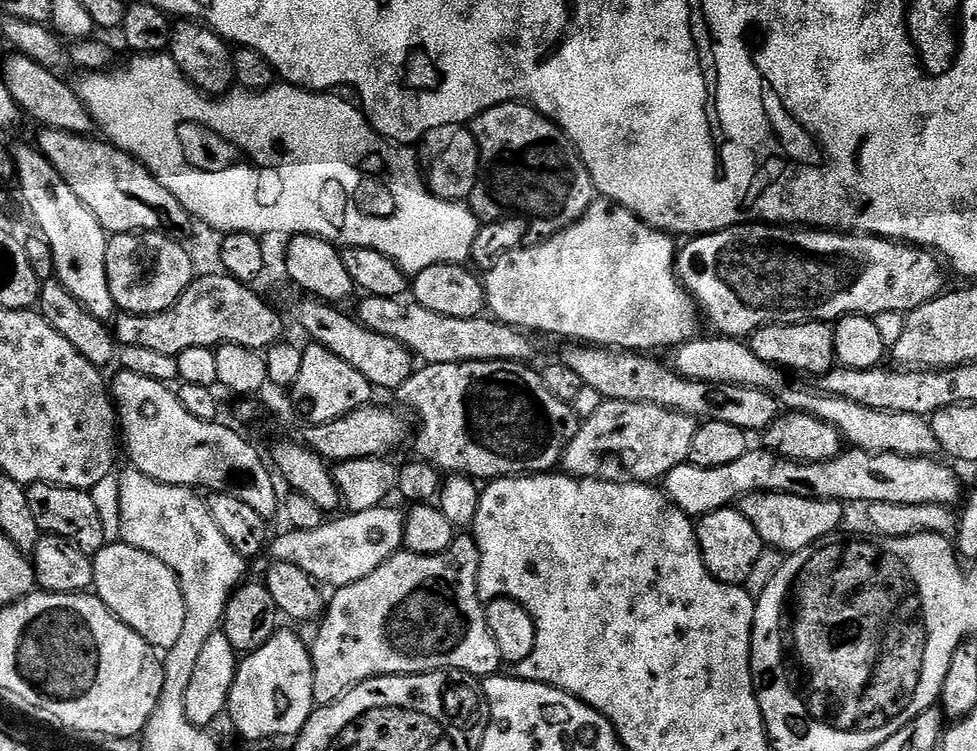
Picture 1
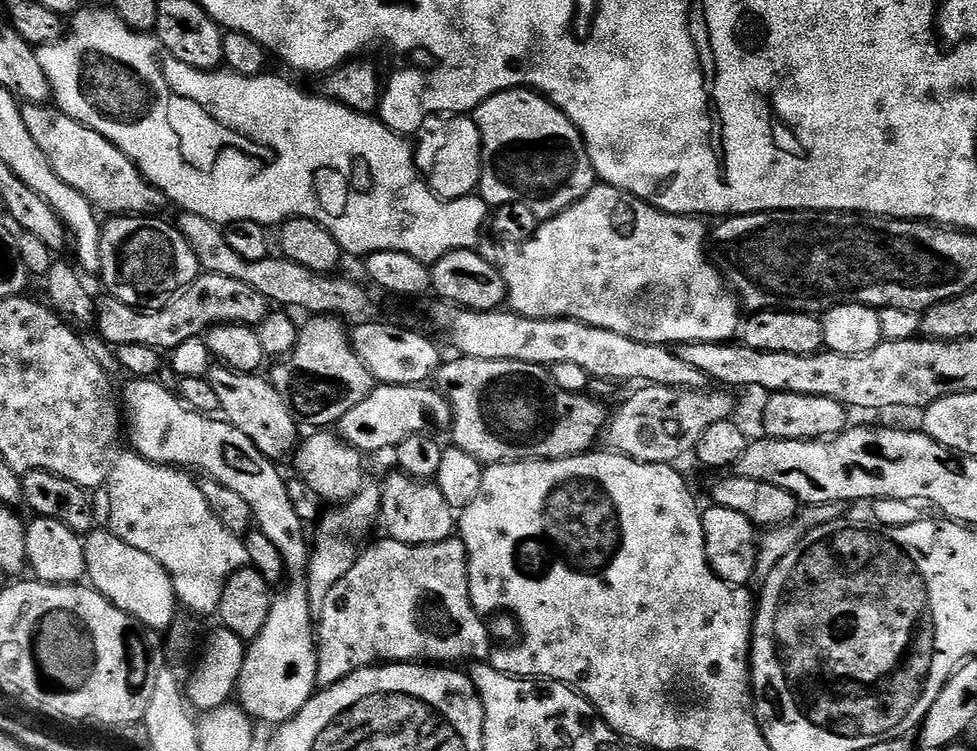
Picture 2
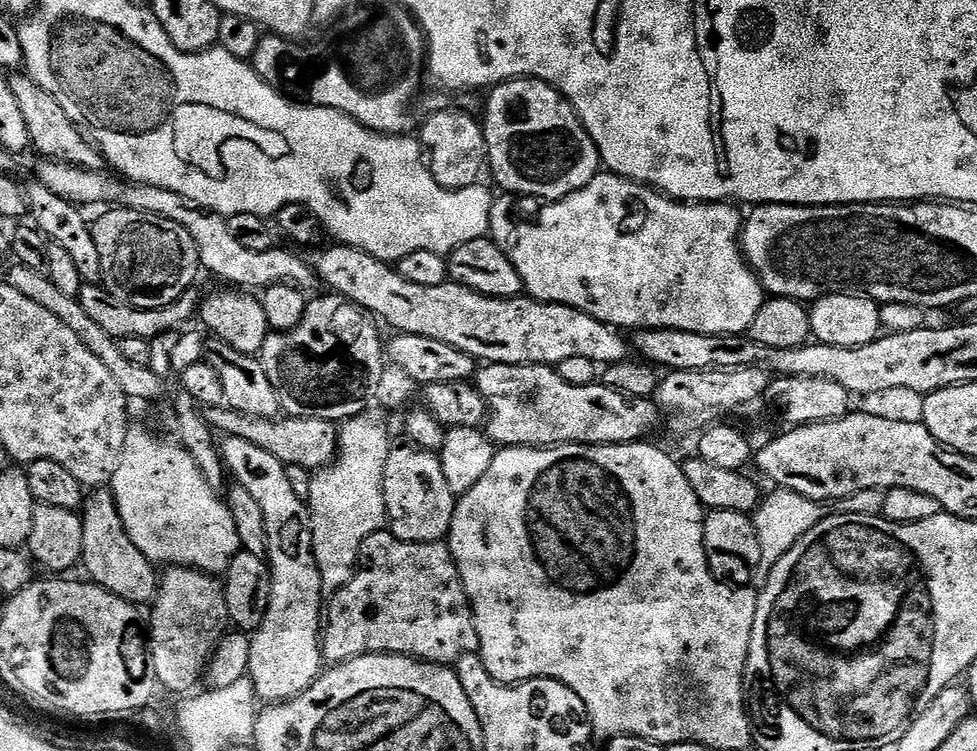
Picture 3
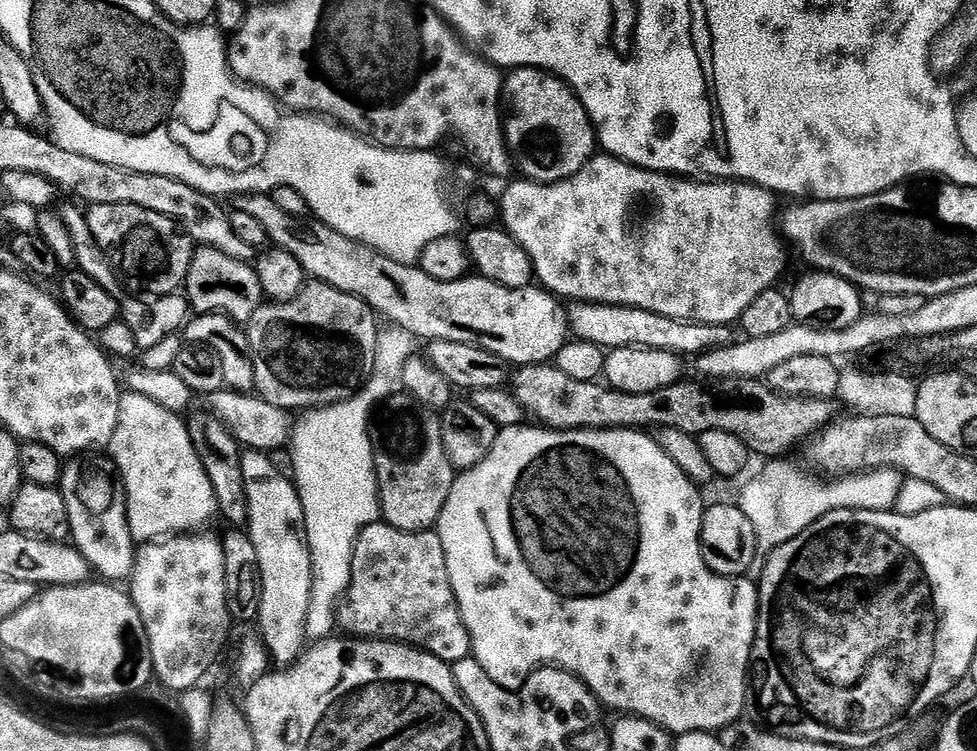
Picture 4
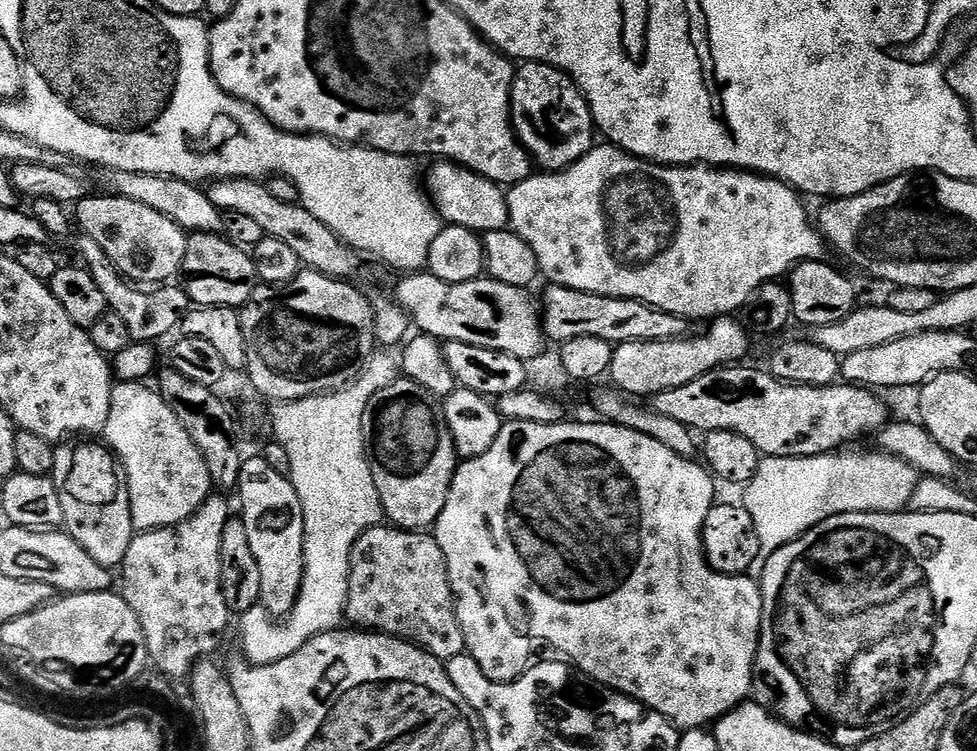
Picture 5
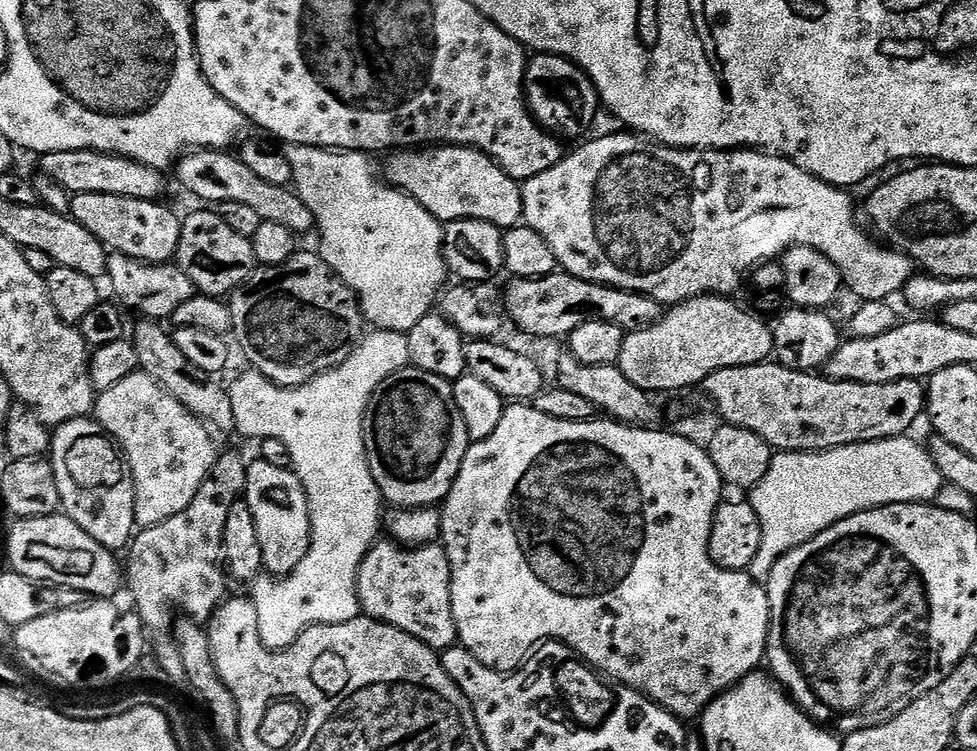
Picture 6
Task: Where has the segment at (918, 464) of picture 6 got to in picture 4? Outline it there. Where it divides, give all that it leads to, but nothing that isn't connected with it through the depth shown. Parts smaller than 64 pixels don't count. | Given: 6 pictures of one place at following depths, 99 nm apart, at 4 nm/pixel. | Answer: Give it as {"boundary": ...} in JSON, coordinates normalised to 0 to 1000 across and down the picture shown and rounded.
{"boundary":[[[802,615],[783,617],[786,619],[779,626],[778,635],[768,640],[759,651],[757,666],[755,664],[755,675],[772,699],[775,731],[782,738],[809,722],[847,682],[863,676],[896,682],[914,680],[919,666],[919,652],[923,652],[926,640],[926,635],[913,623],[897,623],[894,628],[882,628],[879,634],[865,634],[846,642],[834,632],[831,635],[817,628],[809,618],[798,617]]]}

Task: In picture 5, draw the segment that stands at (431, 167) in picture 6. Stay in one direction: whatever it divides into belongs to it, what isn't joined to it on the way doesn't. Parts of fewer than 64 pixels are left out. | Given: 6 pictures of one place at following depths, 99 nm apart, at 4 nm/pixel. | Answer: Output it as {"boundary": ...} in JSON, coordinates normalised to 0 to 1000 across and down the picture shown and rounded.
{"boundary":[[[447,212],[436,234],[436,256],[455,300],[468,298],[483,309],[514,309],[521,302],[520,262],[513,246],[461,213]]]}

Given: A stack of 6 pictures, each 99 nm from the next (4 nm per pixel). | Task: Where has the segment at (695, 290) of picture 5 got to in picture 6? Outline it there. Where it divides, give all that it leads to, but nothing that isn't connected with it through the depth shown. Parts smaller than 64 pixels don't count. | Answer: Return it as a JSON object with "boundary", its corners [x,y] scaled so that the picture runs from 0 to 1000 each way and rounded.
{"boundary":[[[639,178],[643,181],[614,181],[611,186],[603,185],[601,189],[603,192],[595,190],[593,194],[595,197],[590,197],[580,204],[577,212],[571,214],[569,220],[567,220],[563,226],[559,226],[555,232],[551,232],[547,237],[542,237],[541,240],[535,241],[534,254],[536,258],[536,290],[535,297],[539,300],[539,302],[545,304],[555,314],[563,328],[563,333],[567,333],[567,344],[569,345],[570,353],[576,361],[580,362],[583,368],[591,368],[592,370],[596,370],[600,375],[604,375],[605,378],[619,378],[620,381],[624,381],[625,383],[636,383],[637,386],[641,386],[642,389],[652,389],[653,391],[657,391],[658,394],[664,394],[665,398],[670,399],[672,405],[677,407],[687,407],[690,405],[697,405],[698,402],[702,402],[706,397],[714,397],[715,394],[745,394],[746,391],[753,391],[749,389],[753,389],[757,383],[757,377],[763,377],[764,365],[769,364],[771,358],[775,354],[783,350],[793,348],[795,344],[801,341],[802,334],[806,330],[812,330],[815,325],[820,325],[821,328],[829,328],[833,333],[837,333],[841,338],[845,338],[845,344],[850,344],[850,349],[854,349],[854,354],[858,354],[858,360],[860,361],[860,370],[865,385],[868,383],[873,389],[874,393],[877,394],[877,401],[887,402],[889,399],[903,399],[908,401],[909,394],[913,394],[916,391],[924,390],[925,382],[927,381],[927,375],[931,369],[936,366],[936,353],[933,345],[929,341],[925,340],[924,336],[918,333],[913,328],[906,328],[904,324],[898,322],[887,308],[883,309],[882,305],[876,300],[876,282],[878,288],[878,277],[872,273],[872,266],[867,254],[862,250],[855,250],[853,245],[846,245],[845,242],[841,242],[837,237],[833,237],[833,232],[829,232],[825,226],[821,226],[814,218],[813,214],[808,213],[806,208],[801,205],[791,205],[786,200],[775,200],[772,197],[750,197],[748,200],[738,200],[736,197],[686,197],[682,192],[673,192],[668,189],[663,184],[656,184],[651,178]]]}

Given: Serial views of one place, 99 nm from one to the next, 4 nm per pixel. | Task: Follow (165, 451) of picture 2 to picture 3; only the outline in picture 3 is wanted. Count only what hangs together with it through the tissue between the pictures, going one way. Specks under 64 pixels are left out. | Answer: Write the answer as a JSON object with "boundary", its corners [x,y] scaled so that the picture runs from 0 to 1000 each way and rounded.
{"boundary":[[[229,581],[223,591],[223,606],[229,615],[234,635],[237,634],[243,646],[252,652],[252,658],[260,662],[264,675],[268,678],[268,690],[272,692],[272,722],[274,732],[272,750],[277,766],[274,811],[266,835],[257,843],[256,876],[254,877],[253,901],[258,905],[263,928],[274,937],[286,937],[292,932],[300,932],[305,924],[313,920],[330,893],[330,870],[328,850],[330,842],[330,782],[328,760],[323,752],[323,739],[319,736],[319,710],[313,691],[312,667],[302,662],[301,652],[293,636],[291,617],[280,605],[272,605],[260,589],[252,589],[248,583]]]}

